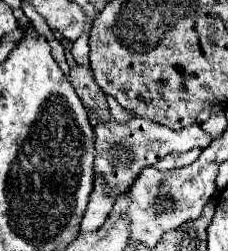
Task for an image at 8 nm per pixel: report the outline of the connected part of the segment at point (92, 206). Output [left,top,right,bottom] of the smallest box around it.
[80,182,114,232]

